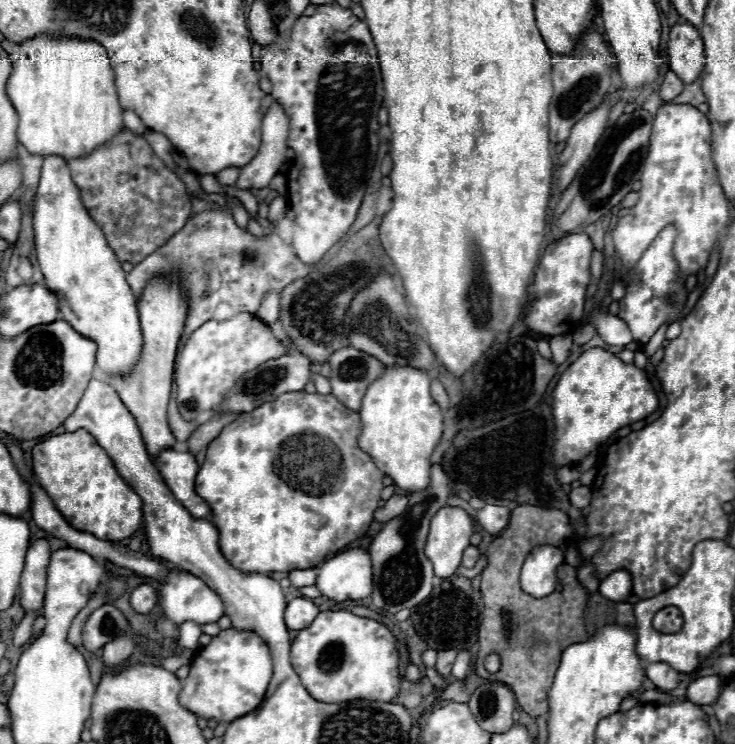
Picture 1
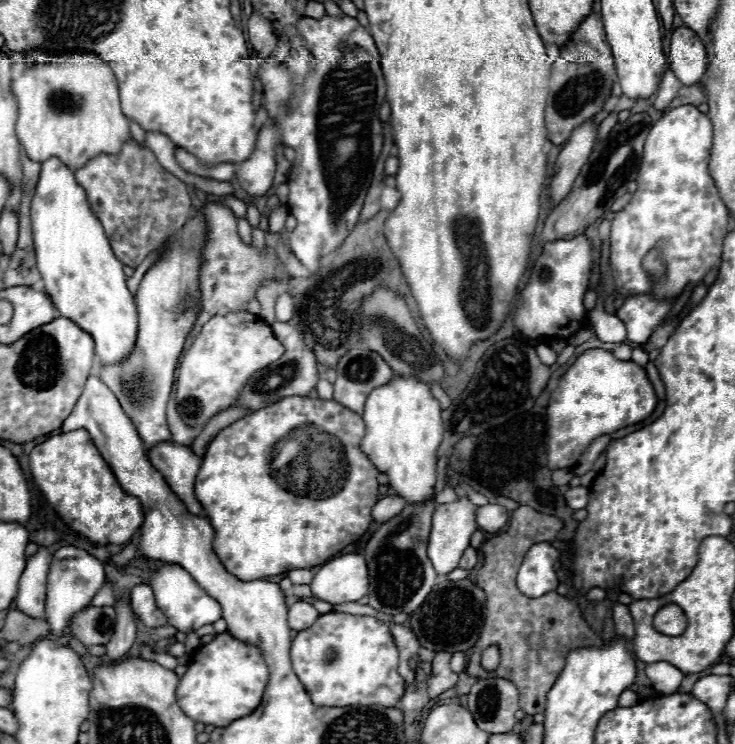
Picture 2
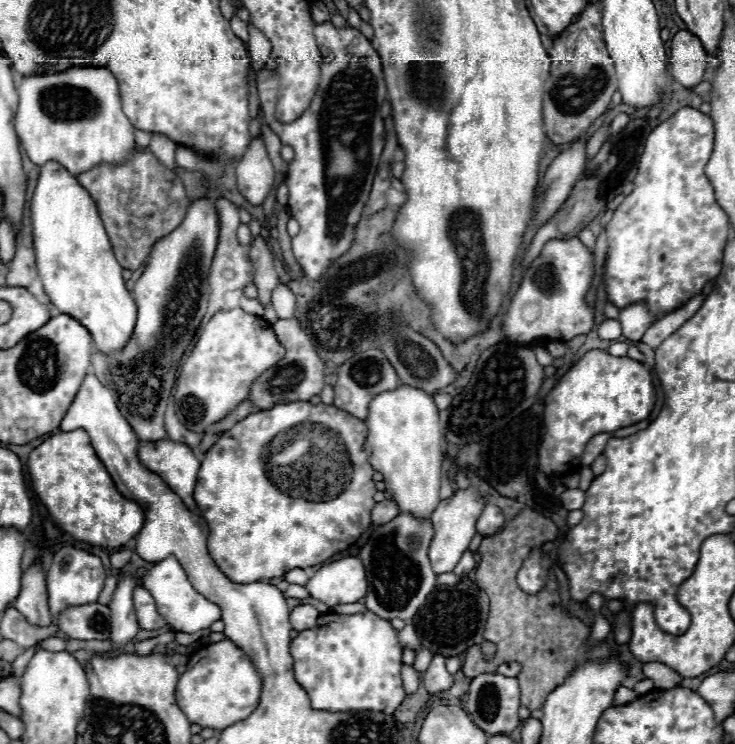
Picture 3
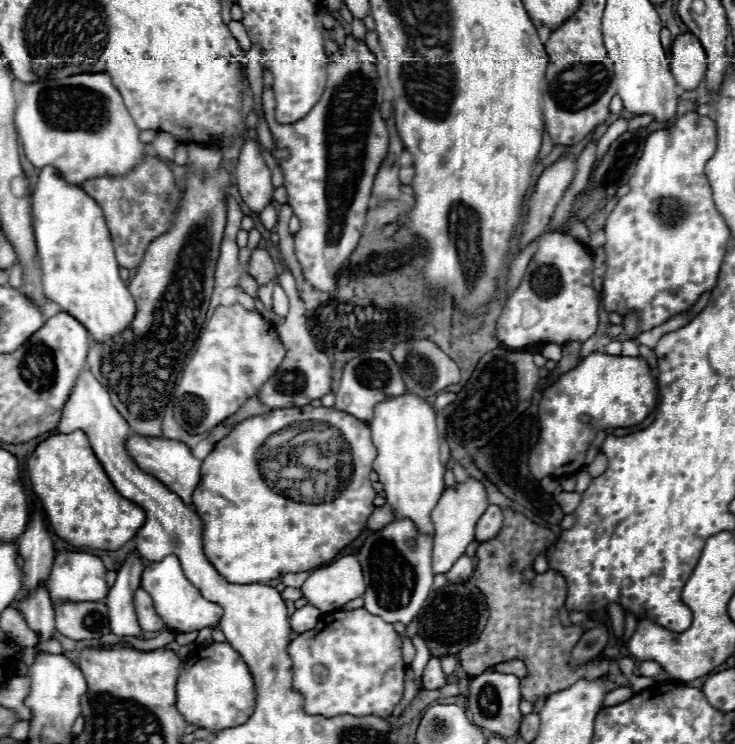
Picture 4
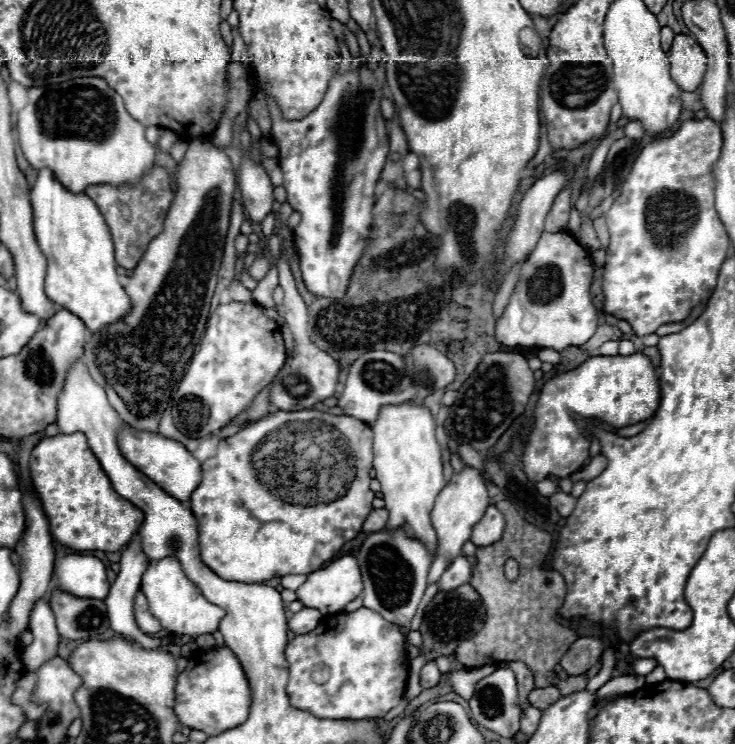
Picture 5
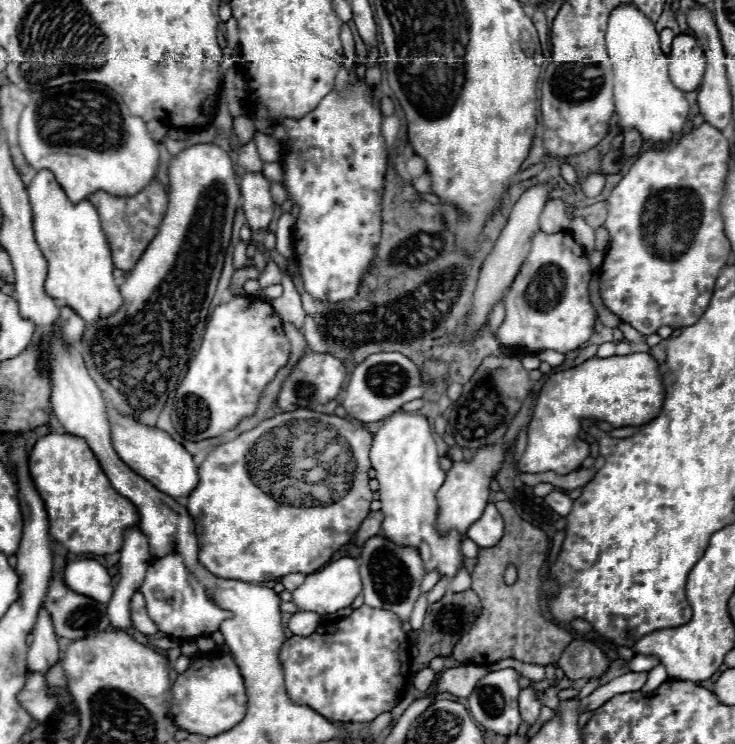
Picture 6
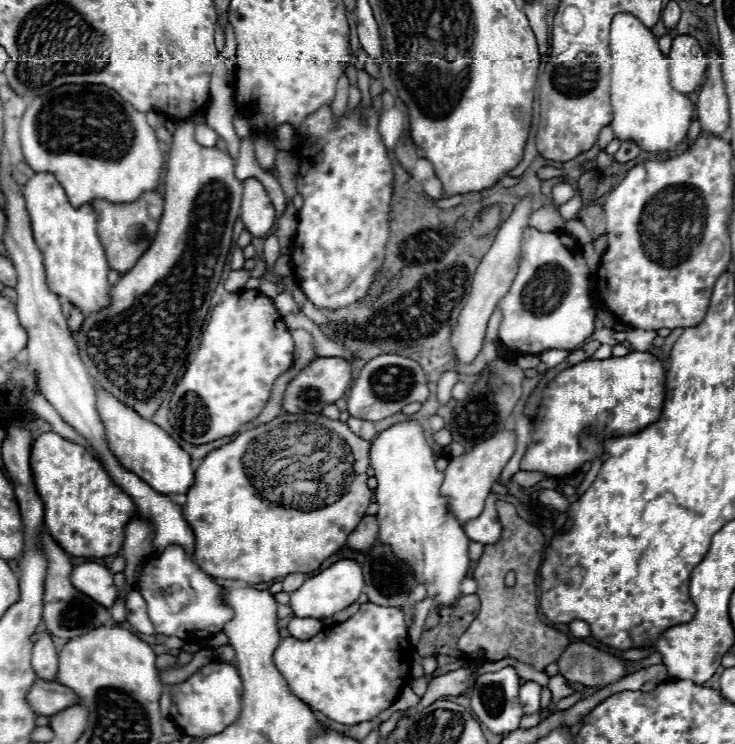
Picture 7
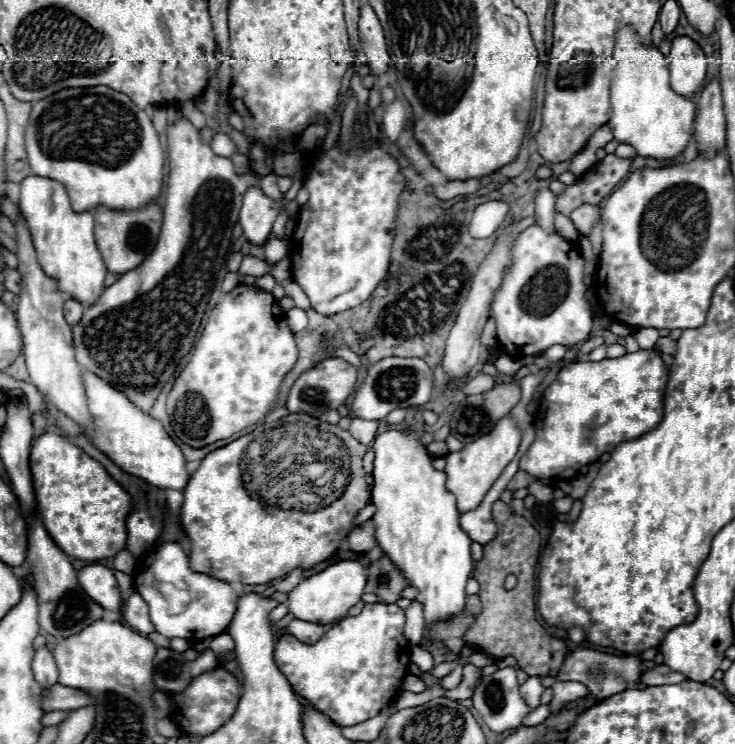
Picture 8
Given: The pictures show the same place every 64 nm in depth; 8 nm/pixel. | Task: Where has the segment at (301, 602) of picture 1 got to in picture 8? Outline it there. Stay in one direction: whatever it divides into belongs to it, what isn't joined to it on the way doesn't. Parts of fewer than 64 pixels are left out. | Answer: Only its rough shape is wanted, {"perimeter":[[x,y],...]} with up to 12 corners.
{"perimeter":[[292,620],[288,632],[304,644],[314,644],[324,626]]}

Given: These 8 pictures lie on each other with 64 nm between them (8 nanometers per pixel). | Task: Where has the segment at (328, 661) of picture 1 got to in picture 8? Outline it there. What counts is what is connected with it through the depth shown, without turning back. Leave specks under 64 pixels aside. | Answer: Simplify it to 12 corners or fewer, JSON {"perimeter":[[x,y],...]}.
{"perimeter":[[366,604],[274,660],[340,726],[374,718],[408,674],[396,604]]}

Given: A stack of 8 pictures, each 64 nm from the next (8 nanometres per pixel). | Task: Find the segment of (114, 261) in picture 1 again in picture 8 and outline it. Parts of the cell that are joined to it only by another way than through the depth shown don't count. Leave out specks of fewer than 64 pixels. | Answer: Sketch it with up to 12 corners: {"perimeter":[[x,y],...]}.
{"perimeter":[[20,182],[38,264],[60,290],[94,304],[106,266],[92,212],[66,186]]}

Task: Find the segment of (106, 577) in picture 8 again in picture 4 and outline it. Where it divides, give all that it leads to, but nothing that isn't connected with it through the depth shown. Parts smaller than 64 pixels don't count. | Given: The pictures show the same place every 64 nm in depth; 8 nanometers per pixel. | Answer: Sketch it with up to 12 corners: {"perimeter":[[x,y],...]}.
{"perimeter":[[84,552],[56,556],[46,588],[54,602],[96,602],[106,568]]}

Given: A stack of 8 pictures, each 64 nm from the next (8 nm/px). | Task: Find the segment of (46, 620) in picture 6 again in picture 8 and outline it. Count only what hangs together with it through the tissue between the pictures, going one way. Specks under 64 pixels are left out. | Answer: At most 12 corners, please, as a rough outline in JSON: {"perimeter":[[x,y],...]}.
{"perimeter":[[48,648],[34,654],[32,670],[40,688],[58,682],[58,668]]}

